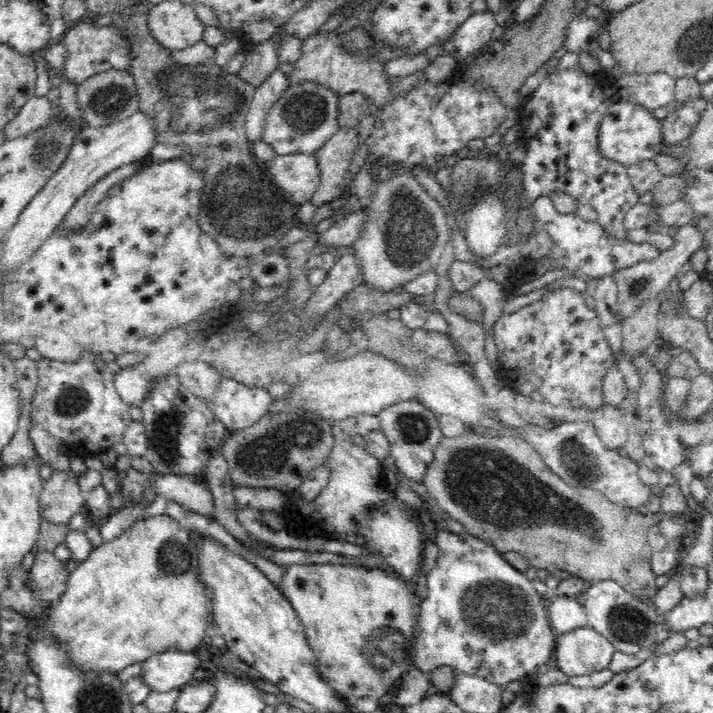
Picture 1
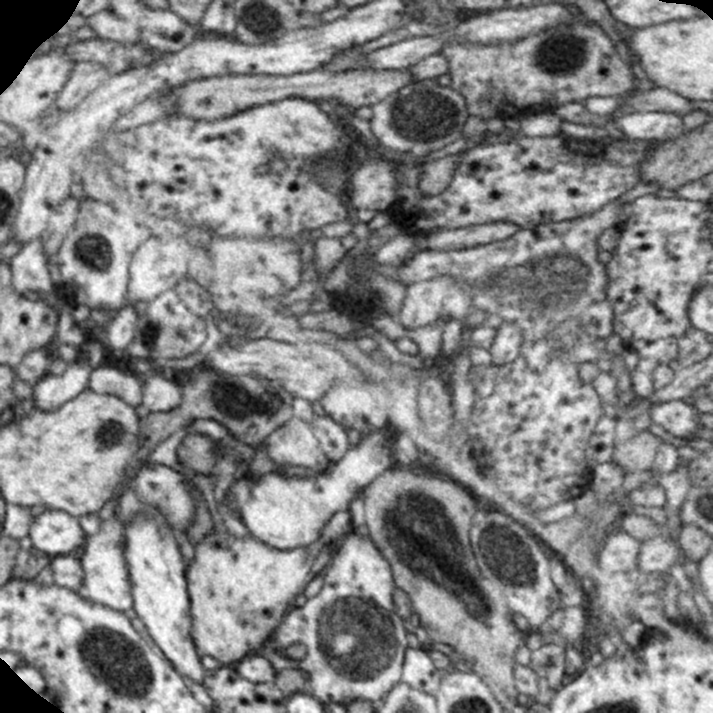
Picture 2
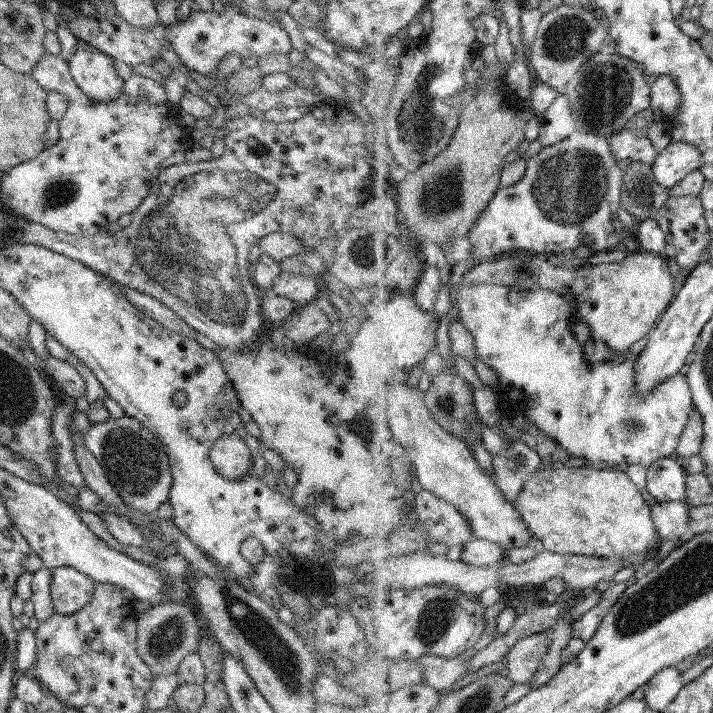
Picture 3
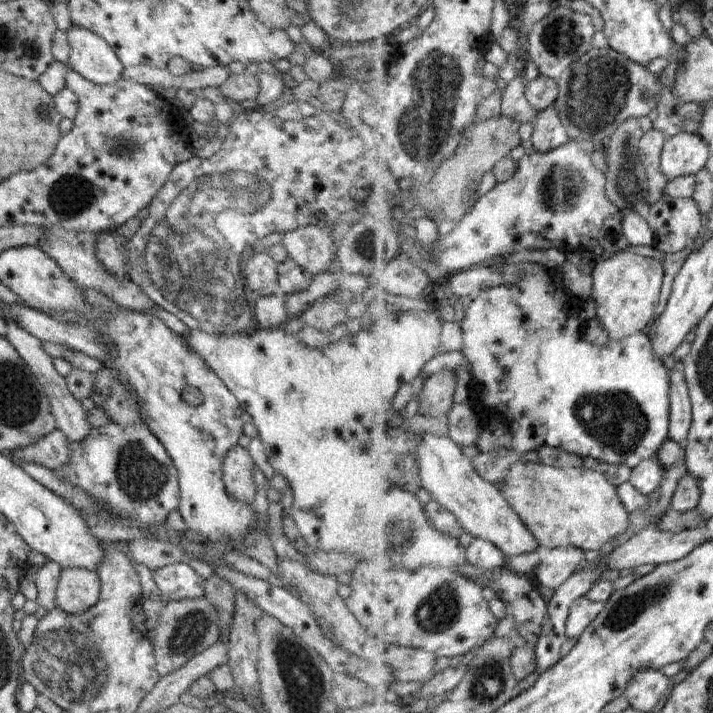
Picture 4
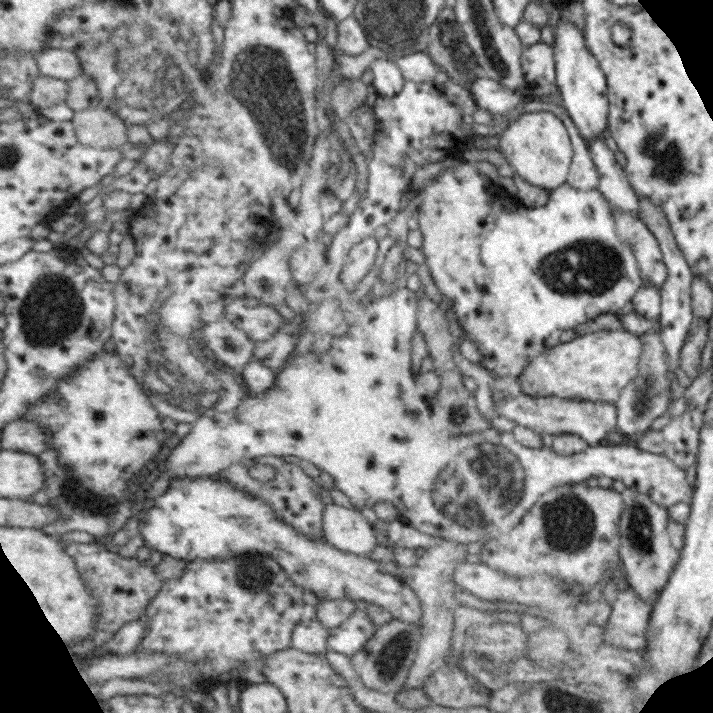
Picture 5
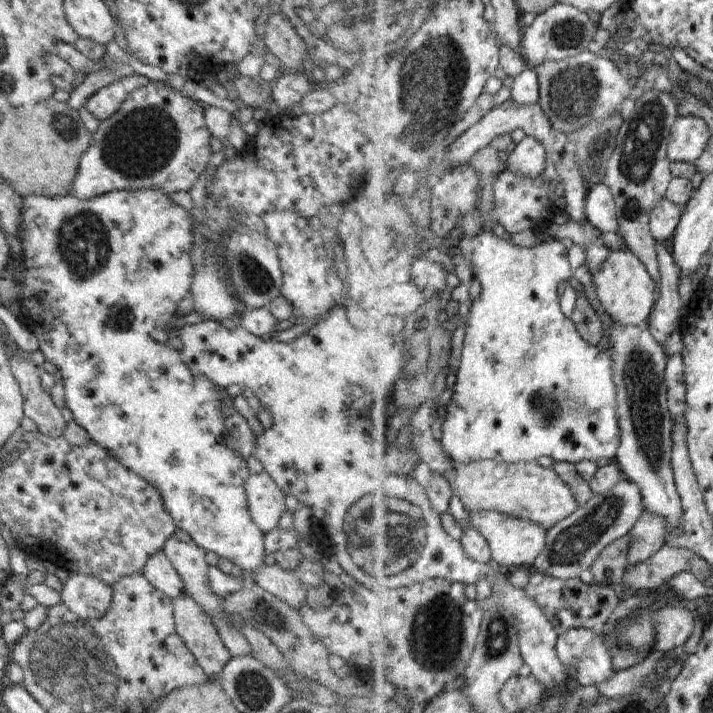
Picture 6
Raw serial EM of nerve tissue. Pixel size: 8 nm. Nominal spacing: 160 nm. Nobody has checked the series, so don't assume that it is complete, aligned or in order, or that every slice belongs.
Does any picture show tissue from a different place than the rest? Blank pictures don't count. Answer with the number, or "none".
none

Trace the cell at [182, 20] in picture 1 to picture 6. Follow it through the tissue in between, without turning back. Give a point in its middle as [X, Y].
[85, 596]

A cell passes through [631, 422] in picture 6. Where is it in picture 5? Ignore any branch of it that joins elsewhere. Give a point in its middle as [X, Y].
[634, 228]

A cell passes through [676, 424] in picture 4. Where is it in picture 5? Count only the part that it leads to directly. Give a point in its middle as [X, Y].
[616, 183]

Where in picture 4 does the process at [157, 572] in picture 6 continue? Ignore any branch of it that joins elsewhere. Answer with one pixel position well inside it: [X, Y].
[153, 554]

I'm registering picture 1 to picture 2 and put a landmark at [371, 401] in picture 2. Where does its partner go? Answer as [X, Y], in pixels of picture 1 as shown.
[390, 389]

